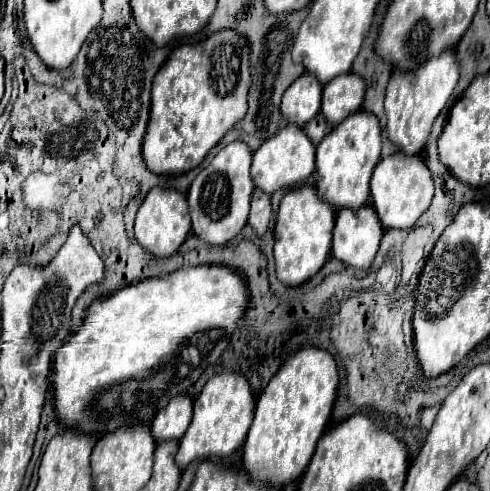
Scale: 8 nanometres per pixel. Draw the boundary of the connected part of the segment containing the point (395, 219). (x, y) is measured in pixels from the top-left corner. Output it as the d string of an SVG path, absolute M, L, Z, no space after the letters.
M395 152L375 166L371 176L371 200L385 230L415 226L419 216L429 208L431 198L433 176L419 156L403 156L401 152Z

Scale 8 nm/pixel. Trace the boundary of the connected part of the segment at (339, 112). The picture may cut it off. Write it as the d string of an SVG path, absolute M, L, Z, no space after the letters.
M349 72L339 78L333 78L323 88L321 114L327 118L329 124L337 126L349 114L353 114L361 108L363 96L365 96L365 82L361 76Z

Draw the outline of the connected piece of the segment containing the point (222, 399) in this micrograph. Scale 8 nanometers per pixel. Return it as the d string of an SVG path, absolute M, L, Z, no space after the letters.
M223 372L209 378L195 400L193 420L179 442L175 464L183 470L187 468L187 464L191 464L197 458L207 458L207 456L225 458L233 454L245 442L247 430L253 422L253 410L255 410L255 398L251 394L245 376L235 372Z

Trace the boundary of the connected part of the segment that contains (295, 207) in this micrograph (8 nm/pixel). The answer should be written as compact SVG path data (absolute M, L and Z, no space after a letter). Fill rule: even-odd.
M303 186L289 190L279 206L275 220L275 268L277 280L285 286L301 286L313 278L329 258L331 232L335 226L335 210L319 200L315 188Z

